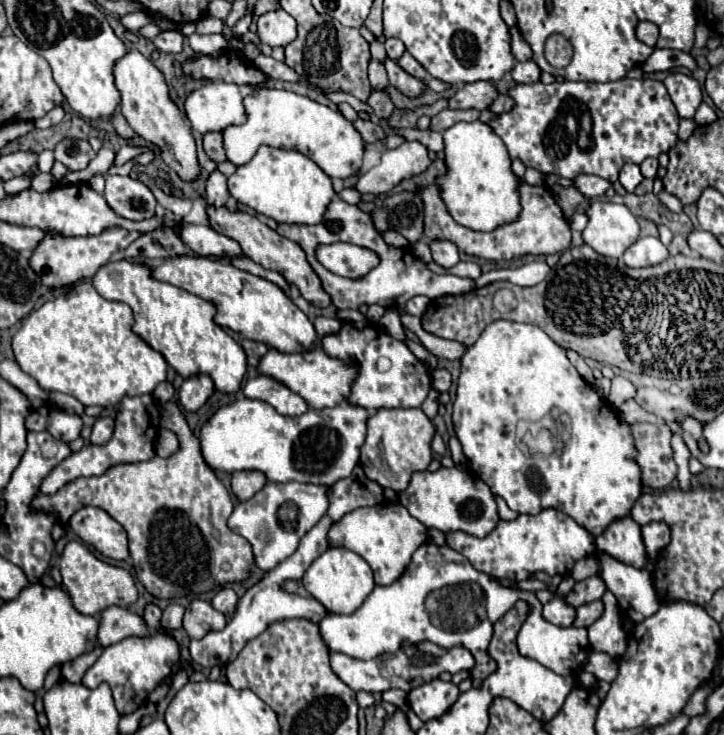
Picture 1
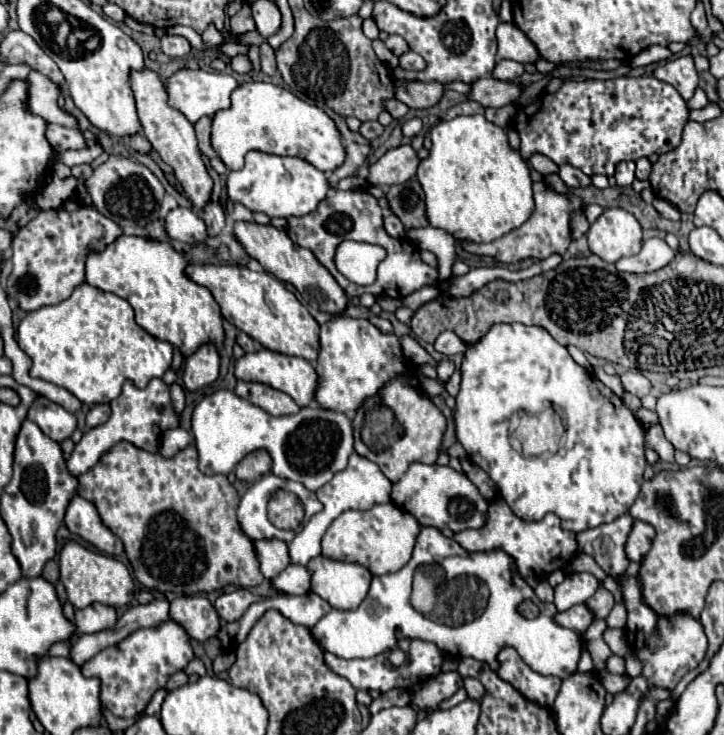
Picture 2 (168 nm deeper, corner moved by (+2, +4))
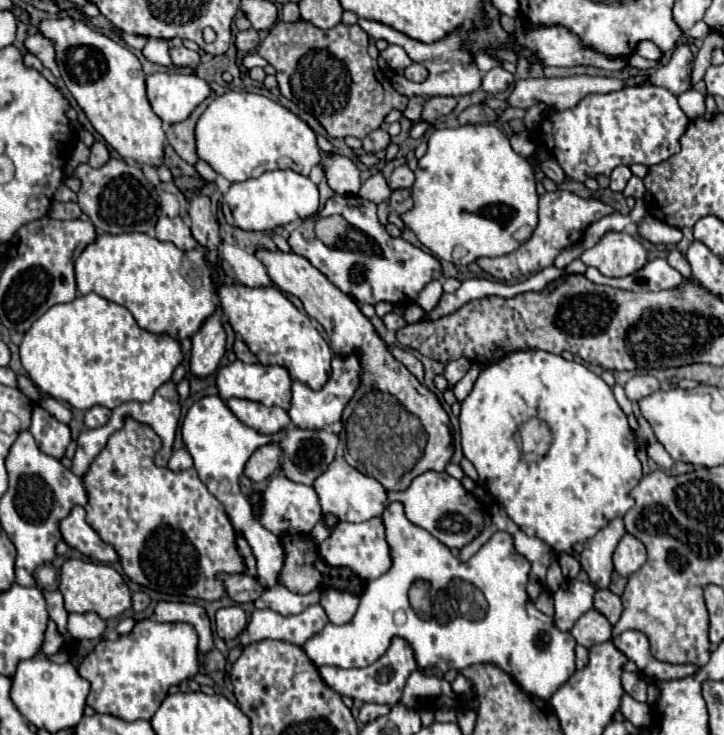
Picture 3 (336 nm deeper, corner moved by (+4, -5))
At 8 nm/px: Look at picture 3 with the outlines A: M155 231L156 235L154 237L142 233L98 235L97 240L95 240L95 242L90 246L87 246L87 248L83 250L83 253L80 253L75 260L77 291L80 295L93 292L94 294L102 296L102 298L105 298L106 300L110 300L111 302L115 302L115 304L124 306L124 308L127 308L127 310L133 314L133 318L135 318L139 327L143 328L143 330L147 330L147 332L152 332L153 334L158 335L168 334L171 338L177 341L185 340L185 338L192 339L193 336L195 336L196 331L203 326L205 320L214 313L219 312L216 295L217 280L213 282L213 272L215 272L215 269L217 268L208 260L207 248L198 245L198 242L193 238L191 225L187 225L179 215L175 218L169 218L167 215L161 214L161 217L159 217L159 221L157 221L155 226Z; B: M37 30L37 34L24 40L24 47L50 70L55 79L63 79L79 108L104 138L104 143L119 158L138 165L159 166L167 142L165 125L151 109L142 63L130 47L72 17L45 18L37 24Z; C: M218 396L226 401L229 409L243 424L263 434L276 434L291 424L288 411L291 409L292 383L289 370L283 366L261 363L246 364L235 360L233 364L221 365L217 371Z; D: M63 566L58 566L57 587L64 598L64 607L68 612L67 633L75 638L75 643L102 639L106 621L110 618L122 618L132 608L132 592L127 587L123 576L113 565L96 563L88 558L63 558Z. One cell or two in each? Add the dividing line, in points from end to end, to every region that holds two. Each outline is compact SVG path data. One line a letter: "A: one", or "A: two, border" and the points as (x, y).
A: two, border (155, 235), (161, 241), (171, 241), (185, 251), (195, 247), (197, 244)
B: two, border (38, 33), (52, 43), (55, 63), (61, 77)
C: two, border (225, 400), (229, 397), (252, 399), (269, 406), (278, 405), (287, 411)
D: two, border (68, 613), (94, 611), (106, 620)

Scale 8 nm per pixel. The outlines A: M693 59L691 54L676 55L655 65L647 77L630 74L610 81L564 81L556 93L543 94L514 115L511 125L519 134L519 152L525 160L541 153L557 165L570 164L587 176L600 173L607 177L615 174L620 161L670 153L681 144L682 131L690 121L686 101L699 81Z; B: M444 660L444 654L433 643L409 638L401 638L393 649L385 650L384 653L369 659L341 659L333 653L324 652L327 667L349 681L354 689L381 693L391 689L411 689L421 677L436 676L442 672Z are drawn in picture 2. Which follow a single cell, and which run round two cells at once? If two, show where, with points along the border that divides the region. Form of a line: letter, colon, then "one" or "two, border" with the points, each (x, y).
A: two, border (649, 74), (664, 82), (668, 82), (685, 102)
B: one

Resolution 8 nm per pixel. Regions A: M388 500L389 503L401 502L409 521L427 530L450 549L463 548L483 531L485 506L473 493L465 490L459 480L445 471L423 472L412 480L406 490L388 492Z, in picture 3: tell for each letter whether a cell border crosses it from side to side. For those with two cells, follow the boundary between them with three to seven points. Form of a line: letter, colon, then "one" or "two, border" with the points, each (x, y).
A: one

